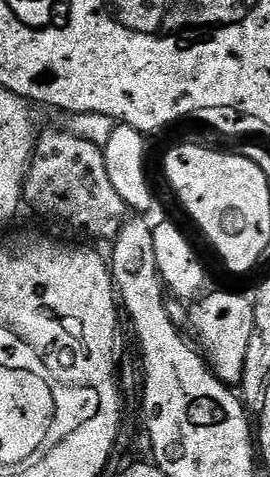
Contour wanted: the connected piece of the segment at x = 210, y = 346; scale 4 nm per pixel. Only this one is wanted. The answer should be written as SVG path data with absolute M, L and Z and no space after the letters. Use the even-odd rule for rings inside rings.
M210 293L199 296L190 309L190 329L198 336L196 345L204 354L213 374L219 381L231 387L237 386L242 380L244 371L244 354L248 351L248 339L252 339L254 326L254 306L249 296L241 297L238 293Z

